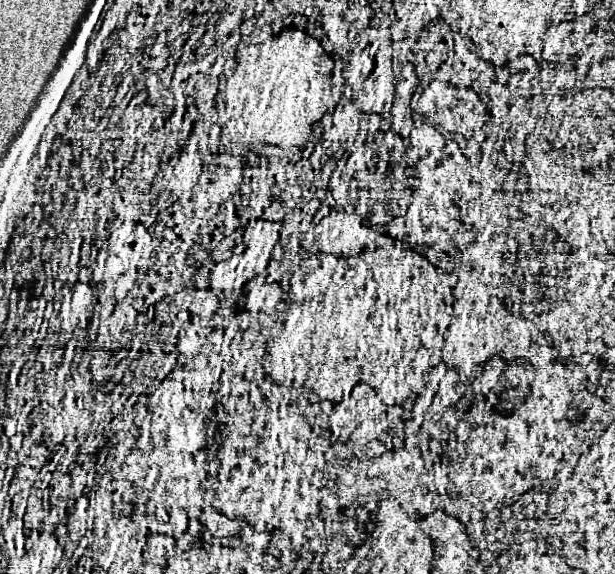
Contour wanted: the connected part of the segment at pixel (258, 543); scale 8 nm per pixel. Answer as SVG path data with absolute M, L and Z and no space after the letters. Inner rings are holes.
M249 526L247 530L243 530L243 534L241 534L241 544L243 544L245 548L263 550L263 552L273 546L269 532L257 532L257 530L251 528L251 526Z

